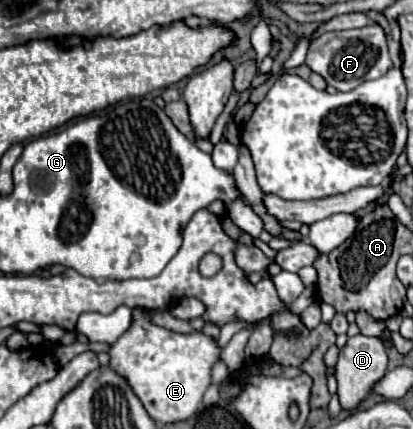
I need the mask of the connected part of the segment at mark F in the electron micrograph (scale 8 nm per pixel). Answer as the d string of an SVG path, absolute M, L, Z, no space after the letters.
M368 24L368 26L356 28L356 30L326 32L320 38L310 42L306 64L336 90L340 90L340 92L354 90L362 82L382 76L392 66L392 60L388 54L386 32L382 30L380 24Z

